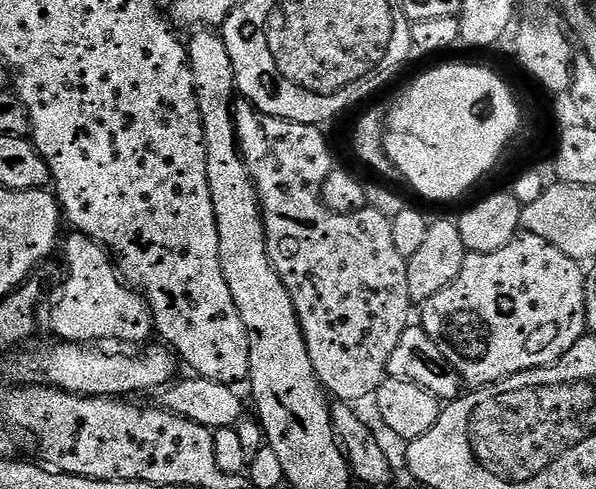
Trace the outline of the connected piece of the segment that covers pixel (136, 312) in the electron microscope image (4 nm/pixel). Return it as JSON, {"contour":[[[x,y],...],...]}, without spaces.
{"contour":[[[72,234],[66,240],[62,252],[64,248],[68,277],[57,290],[48,312],[48,328],[56,335],[53,337],[69,344],[123,342],[128,346],[143,345],[147,341],[144,339],[154,332],[152,313],[148,311],[143,295],[125,283],[103,244],[79,234]]]}

